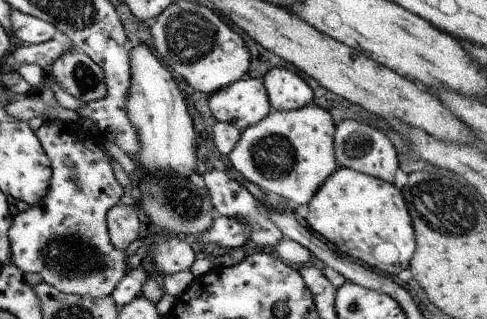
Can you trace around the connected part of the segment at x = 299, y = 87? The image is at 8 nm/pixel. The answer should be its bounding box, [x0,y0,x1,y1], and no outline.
[262,67,313,111]

